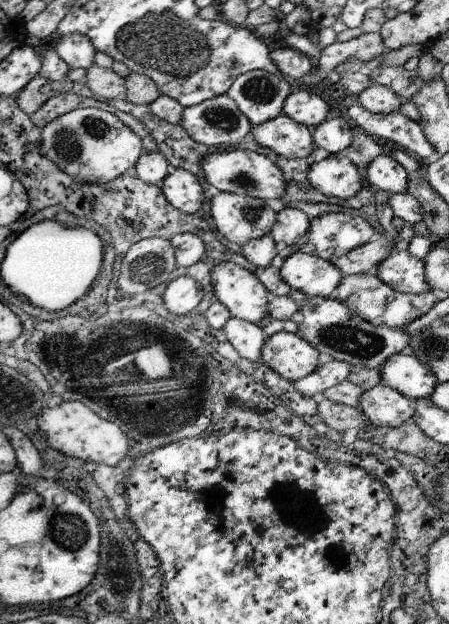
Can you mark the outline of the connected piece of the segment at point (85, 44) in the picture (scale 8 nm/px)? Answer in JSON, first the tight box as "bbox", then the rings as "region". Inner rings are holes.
{"bbox":[55,33,96,69],"region":[[[70,33],[59,39],[55,50],[59,56],[69,65],[70,69],[83,67],[88,69],[95,63],[96,49],[91,39],[80,33]]]}

